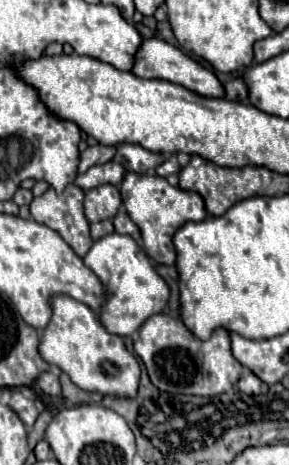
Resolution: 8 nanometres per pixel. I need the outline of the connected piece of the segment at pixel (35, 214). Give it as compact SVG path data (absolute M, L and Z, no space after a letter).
M68 185L62 193L56 193L50 187L44 195L34 197L34 201L30 203L32 219L58 231L60 237L80 257L84 257L92 245L88 229L90 223L84 217L82 199L84 191L76 185Z

